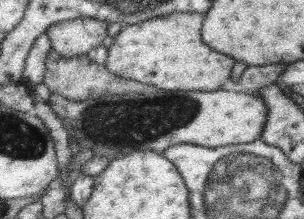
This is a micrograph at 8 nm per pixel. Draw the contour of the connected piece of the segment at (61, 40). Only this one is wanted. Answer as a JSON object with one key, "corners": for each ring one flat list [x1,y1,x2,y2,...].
{"corners":[[79,17,52,24,46,33,51,48,65,57,76,57,102,45,107,38,107,22]]}

